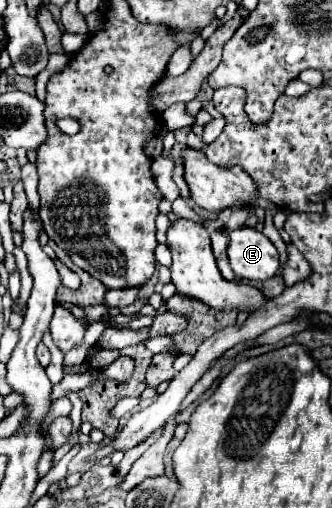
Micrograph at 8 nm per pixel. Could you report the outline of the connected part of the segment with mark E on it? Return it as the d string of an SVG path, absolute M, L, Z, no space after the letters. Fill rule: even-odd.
M241 227L229 233L227 255L239 279L267 281L279 271L275 245L257 229Z

